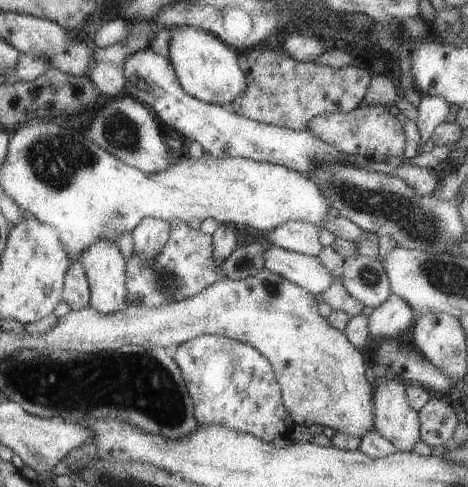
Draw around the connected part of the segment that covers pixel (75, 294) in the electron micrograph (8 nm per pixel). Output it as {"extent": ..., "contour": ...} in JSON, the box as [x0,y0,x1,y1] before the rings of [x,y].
{"extent":[63,260,90,311],"contour":[[[77,260],[72,263],[72,266],[67,270],[64,279],[63,301],[71,306],[73,311],[80,310],[90,306],[90,285],[87,279],[87,274],[82,263]]]}

